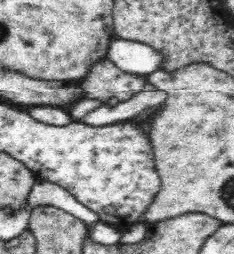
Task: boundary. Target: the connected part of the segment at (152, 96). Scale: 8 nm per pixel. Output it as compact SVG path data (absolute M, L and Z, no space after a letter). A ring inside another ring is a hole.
M148 88L146 92L134 96L130 102L120 102L116 106L108 106L102 104L98 108L94 108L92 112L88 112L80 122L88 124L88 126L112 126L112 124L120 124L126 122L130 118L134 118L136 114L146 112L146 108L158 108L168 100L168 94L164 94L162 90L156 88Z

